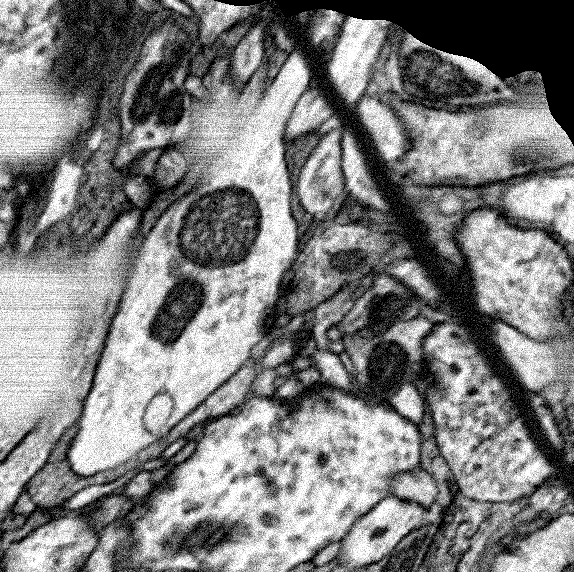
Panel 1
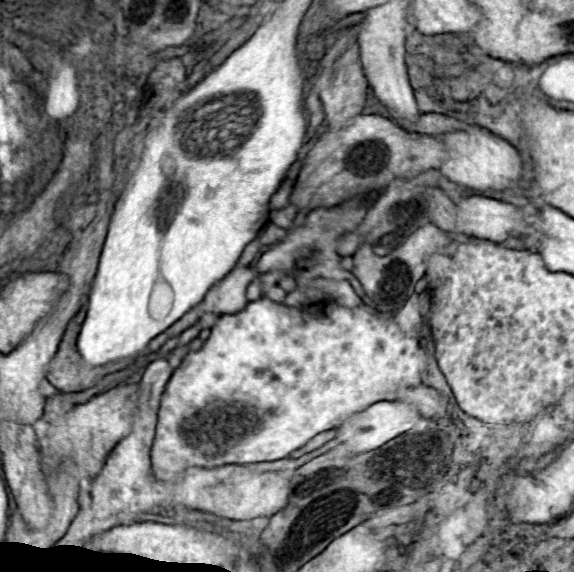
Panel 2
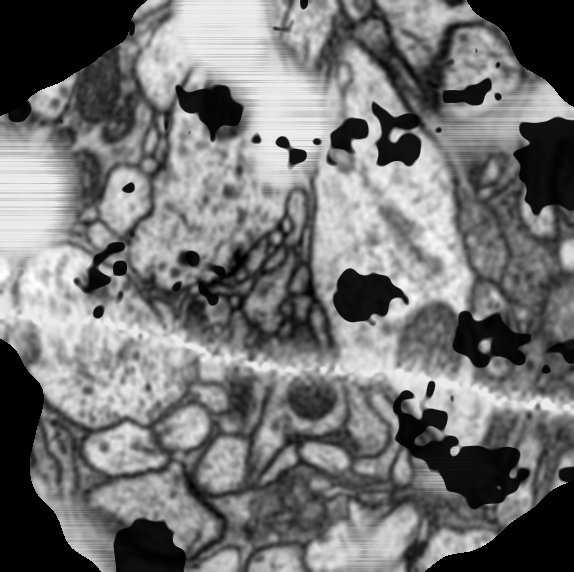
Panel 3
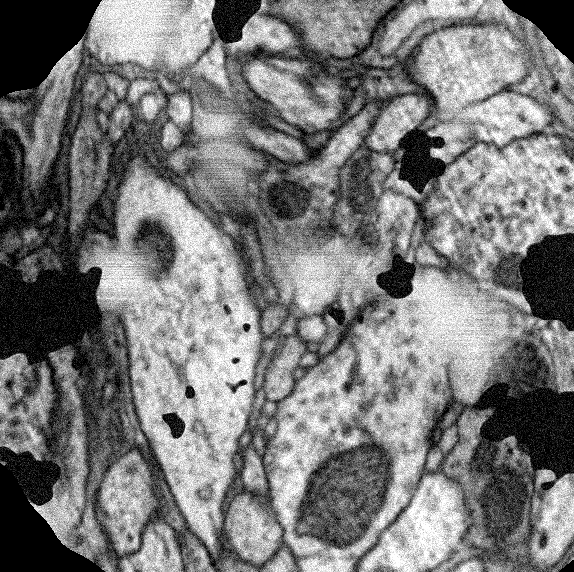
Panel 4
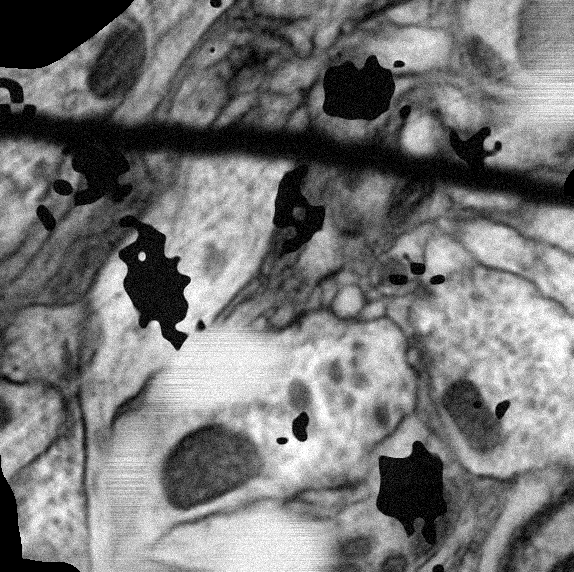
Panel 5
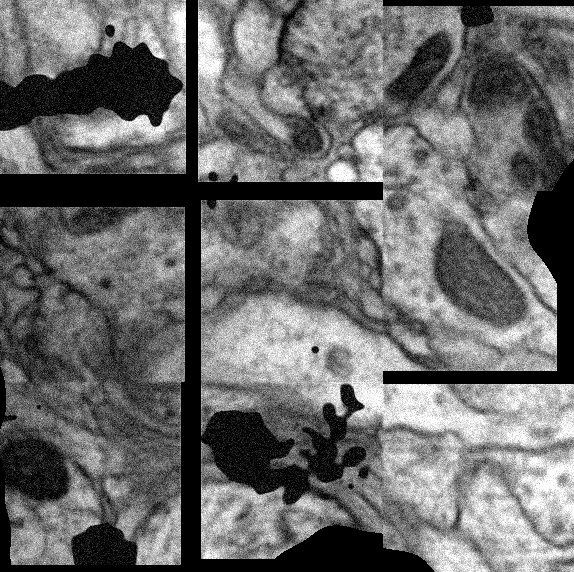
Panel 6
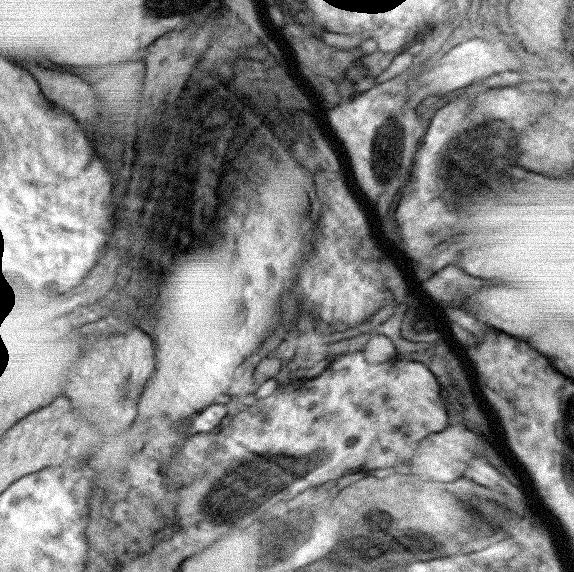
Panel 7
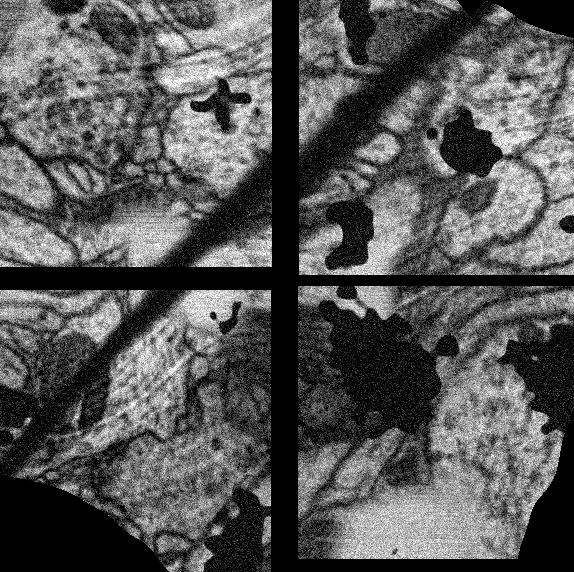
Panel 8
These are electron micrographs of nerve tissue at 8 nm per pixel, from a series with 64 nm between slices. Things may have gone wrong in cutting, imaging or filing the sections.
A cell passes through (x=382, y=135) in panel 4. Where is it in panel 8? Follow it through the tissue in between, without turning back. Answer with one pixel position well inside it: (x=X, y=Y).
(x=19, y=236)

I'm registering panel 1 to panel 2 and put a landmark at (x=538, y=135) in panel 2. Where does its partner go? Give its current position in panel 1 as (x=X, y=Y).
(x=493, y=257)

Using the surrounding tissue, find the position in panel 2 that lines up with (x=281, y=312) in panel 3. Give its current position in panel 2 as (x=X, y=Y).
(x=306, y=219)

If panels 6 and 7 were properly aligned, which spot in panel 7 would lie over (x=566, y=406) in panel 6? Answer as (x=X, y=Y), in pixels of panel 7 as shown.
(x=119, y=527)

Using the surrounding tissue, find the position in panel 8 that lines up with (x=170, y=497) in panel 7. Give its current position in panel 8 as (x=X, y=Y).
(x=459, y=81)

